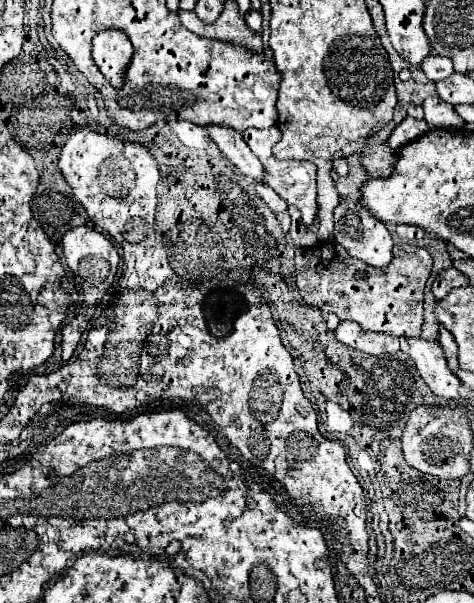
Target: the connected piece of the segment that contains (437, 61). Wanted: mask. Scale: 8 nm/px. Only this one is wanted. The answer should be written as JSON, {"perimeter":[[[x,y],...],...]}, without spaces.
{"perimeter":[[[433,54],[427,56],[422,64],[423,72],[427,74],[427,78],[437,82],[437,80],[443,80],[447,76],[453,74],[453,64],[447,57],[433,56]]]}

